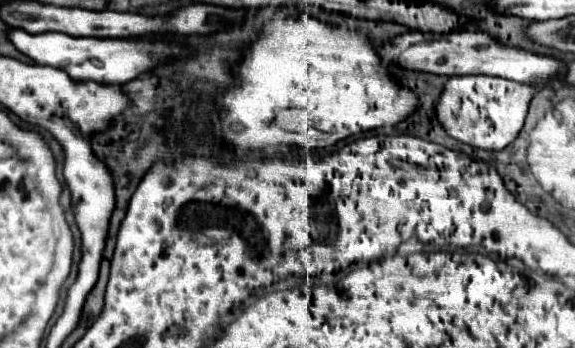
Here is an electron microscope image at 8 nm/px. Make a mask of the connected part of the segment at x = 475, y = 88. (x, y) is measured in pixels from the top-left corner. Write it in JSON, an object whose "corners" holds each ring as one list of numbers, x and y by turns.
{"corners":[[487,75,453,76,439,98,435,113,447,134,455,140,483,150,503,150,517,138,519,130,523,128,527,106,535,90,537,86,533,84,517,84,505,78]]}

